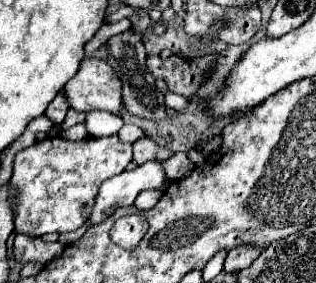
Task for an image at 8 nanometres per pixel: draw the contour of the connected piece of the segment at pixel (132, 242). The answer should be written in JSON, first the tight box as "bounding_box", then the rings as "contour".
{"bounding_box":[111,214,149,250],"contour":[[[133,214],[133,216],[123,216],[119,218],[113,228],[111,228],[111,240],[125,248],[125,250],[133,250],[139,246],[141,238],[145,236],[145,232],[149,230],[147,220],[141,214]]]}

